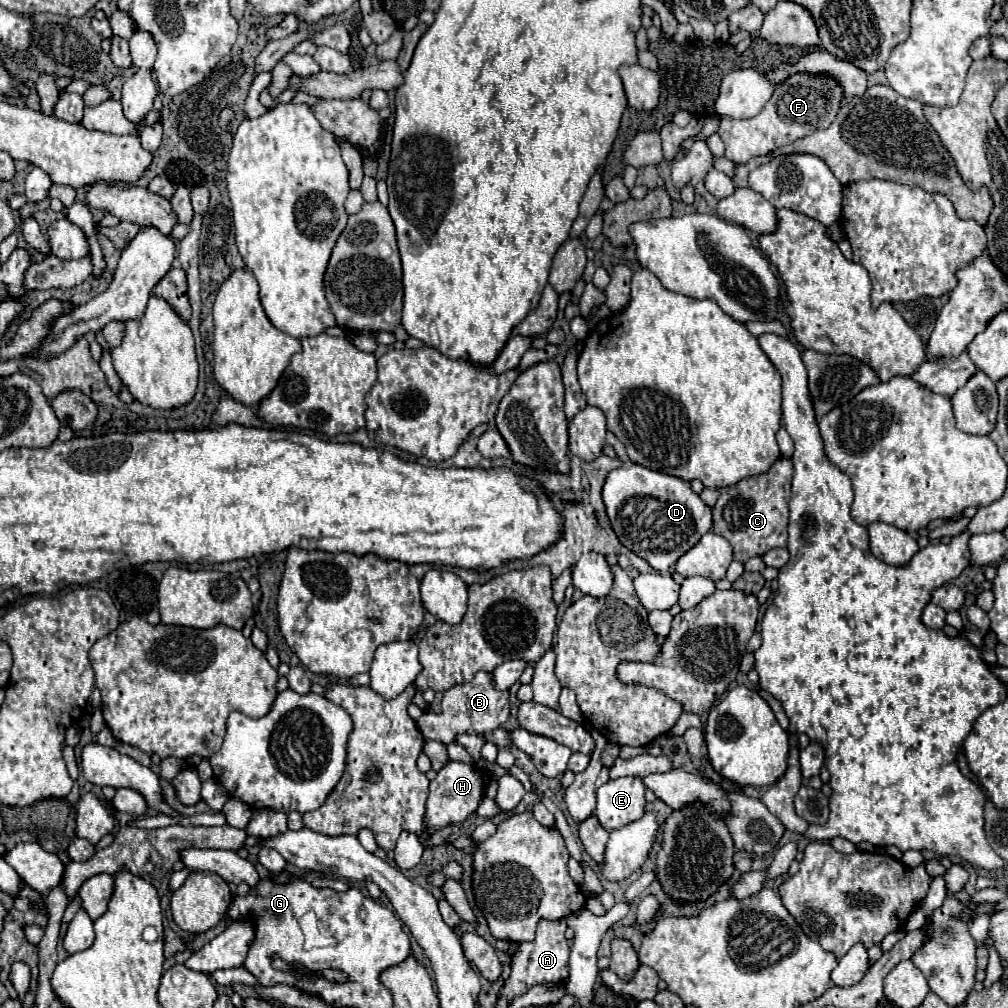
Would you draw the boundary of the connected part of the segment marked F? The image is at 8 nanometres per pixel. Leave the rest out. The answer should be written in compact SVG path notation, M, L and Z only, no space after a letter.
M796 73L774 89L770 101L756 117L744 121L728 117L720 119L718 135L724 141L726 157L736 165L740 165L752 157L768 155L782 145L808 137L818 129L826 129L834 121L842 99L844 99L842 89L840 85L836 85L836 81L828 77L812 77L808 73Z

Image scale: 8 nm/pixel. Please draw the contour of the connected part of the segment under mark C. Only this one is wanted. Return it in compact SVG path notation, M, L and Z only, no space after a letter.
M780 457L766 473L742 479L736 485L722 487L714 505L712 531L722 535L734 549L734 561L746 563L770 549L788 545L788 499L792 481L792 461Z

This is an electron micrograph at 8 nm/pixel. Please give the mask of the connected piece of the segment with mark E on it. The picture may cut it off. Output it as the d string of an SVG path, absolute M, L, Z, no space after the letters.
M638 777L610 779L598 791L596 817L606 831L620 829L644 815L644 785Z

